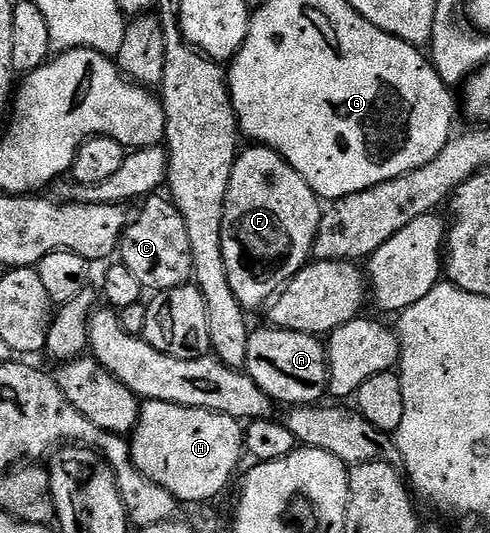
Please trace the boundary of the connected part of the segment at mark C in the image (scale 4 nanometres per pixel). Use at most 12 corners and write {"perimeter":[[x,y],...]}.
{"perimeter":[[155,193],[126,225],[120,261],[150,293],[191,282],[184,217]]}

